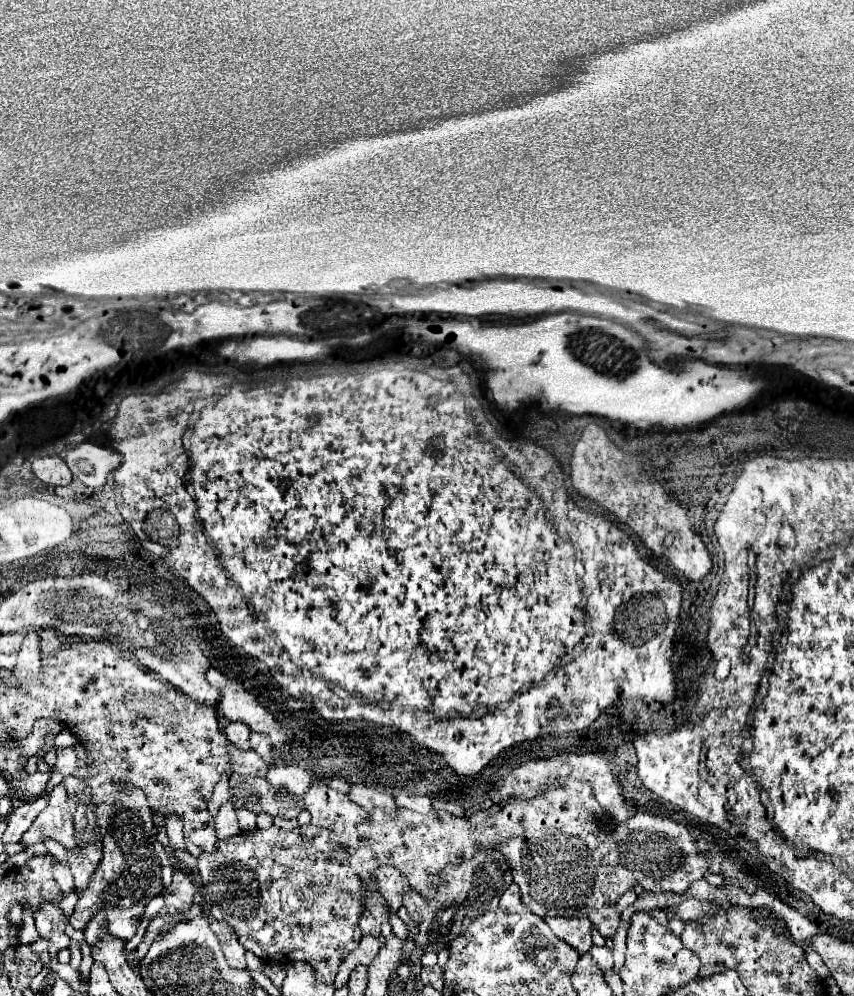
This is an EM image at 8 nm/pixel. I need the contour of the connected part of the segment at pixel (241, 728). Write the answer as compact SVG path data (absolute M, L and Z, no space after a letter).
M227 723L227 727L223 729L223 733L239 749L247 749L249 747L247 741L249 741L249 733L251 731L249 731L247 725L243 725L243 723Z

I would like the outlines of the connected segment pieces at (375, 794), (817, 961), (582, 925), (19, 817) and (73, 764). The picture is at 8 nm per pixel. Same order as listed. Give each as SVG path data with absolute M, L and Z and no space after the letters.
M353 783L353 785L349 787L347 797L349 797L353 803L357 803L359 807L367 809L367 811L371 811L373 807L381 807L381 809L385 809L385 811L389 811L389 813L397 809L393 797L391 797L389 793L377 789L377 787L367 787L367 785Z
M805 949L805 953L807 953L807 961L809 961L809 965L821 975L821 979L827 979L827 977L829 977L829 969L825 967L823 959L821 959L813 949Z
M547 917L545 923L551 927L553 935L559 937L565 943L571 943L571 947L577 953L587 953L591 949L591 923L587 919L567 919L567 917Z
M41 795L35 797L19 807L15 807L9 813L7 821L7 831L3 833L3 841L5 843L17 843L23 835L23 831L27 831L31 827L31 823L35 821L35 817L49 805L49 795Z
M59 749L55 769L57 769L61 775L73 775L73 773L79 769L79 763L77 763L77 761L79 761L79 759L77 759L75 749Z

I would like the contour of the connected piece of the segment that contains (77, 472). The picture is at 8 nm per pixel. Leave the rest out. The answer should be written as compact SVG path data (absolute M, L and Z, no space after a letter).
M81 443L67 453L65 463L69 465L73 477L83 479L91 487L101 487L113 471L113 463L117 461L117 467L121 463L121 455L117 451L109 451L111 449L93 443Z

